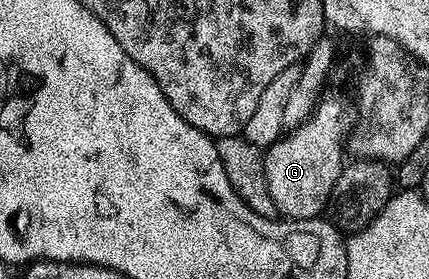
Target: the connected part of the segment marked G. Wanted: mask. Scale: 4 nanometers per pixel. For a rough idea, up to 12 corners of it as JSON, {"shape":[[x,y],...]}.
{"shape":[[337,96],[264,153],[278,213],[330,207],[355,119]]}

